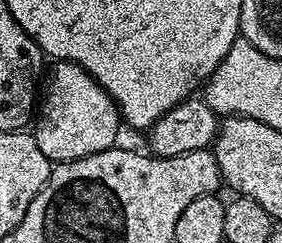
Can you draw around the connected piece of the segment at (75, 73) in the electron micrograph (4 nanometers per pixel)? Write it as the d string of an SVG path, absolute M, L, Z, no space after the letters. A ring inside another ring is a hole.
M57 60L40 89L40 106L34 121L34 140L52 163L78 160L107 151L115 146L120 129L121 111L97 79L70 60Z

